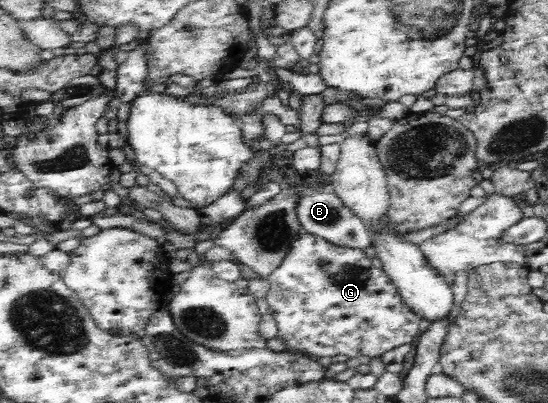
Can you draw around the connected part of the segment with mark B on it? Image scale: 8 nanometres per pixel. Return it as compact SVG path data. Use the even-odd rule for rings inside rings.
M330 185L303 192L299 204L297 204L296 218L299 220L302 230L324 238L333 244L360 251L371 246L371 232L367 228L367 224L343 203Z

